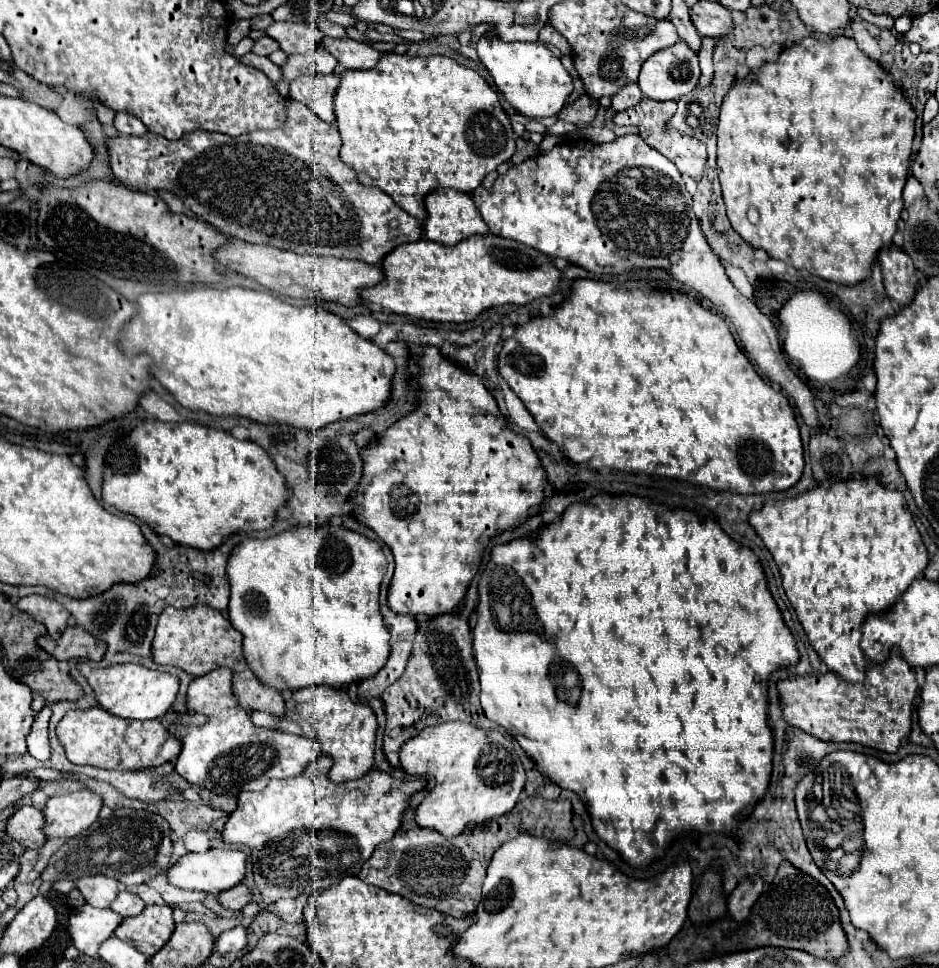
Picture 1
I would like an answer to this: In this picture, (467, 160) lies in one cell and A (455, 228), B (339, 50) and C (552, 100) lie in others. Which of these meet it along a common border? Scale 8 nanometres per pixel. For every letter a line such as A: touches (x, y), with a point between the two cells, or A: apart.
A: touches (436, 189)
B: touches (363, 69)
C: touches (494, 86)

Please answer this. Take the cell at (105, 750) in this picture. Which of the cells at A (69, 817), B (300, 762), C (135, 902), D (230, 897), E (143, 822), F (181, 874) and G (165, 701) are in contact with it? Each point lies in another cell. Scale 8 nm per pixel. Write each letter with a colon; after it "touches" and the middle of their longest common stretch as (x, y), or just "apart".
A: apart
B: touches (176, 737)
C: apart
D: apart
E: apart
F: apart
G: touches (127, 717)

